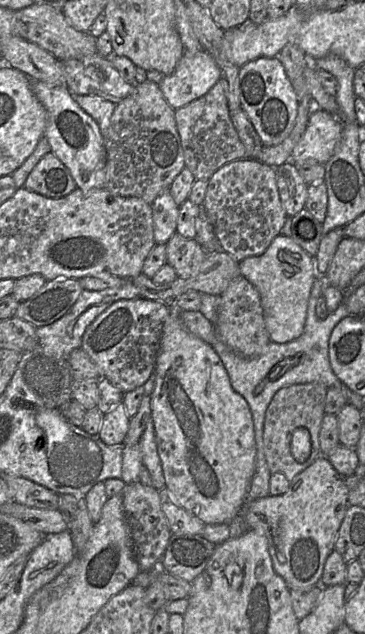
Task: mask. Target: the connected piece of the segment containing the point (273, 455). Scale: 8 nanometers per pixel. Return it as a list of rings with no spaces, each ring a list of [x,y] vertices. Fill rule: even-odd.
[[[321,382],[295,384],[281,388],[271,400],[265,414],[263,444],[268,468],[272,473],[281,472],[291,481],[309,467],[320,455],[319,434],[325,415],[325,399],[328,387]],[[296,428],[306,428],[311,438],[311,454],[304,462],[297,462],[291,453],[291,438]]]

